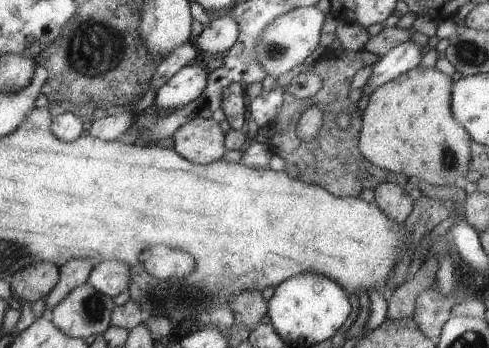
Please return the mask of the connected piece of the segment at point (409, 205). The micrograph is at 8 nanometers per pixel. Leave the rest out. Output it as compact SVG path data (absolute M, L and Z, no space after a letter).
M385 182L379 184L373 193L375 205L388 222L400 226L413 209L414 200L408 197L398 185Z

